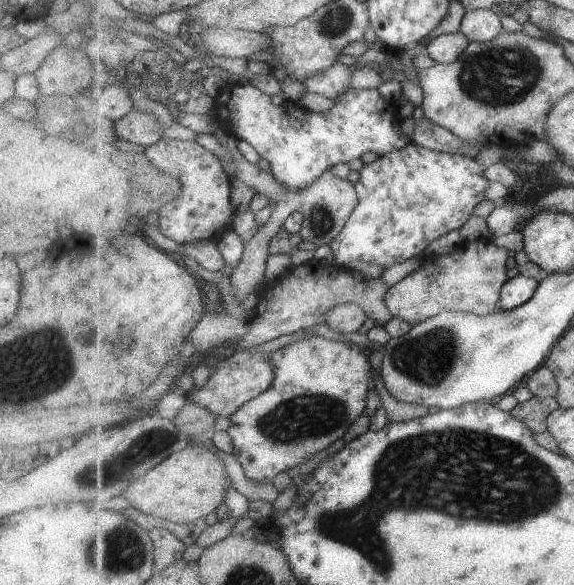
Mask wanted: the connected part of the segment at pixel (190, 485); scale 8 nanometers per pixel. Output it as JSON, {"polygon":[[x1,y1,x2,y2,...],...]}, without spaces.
{"polygon":[[188,445,170,458,165,458,162,464,148,470,144,476,136,478,123,494,136,508,132,512,139,518,142,512,142,517,151,515,178,524,194,523,215,512,220,504,224,504,226,489,234,487,227,476,226,464,214,451,210,447]]}

